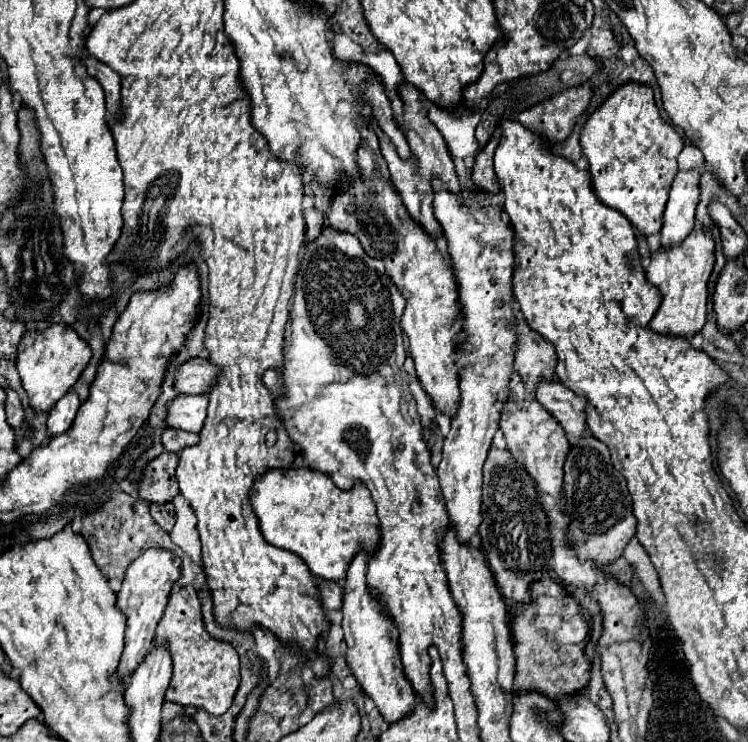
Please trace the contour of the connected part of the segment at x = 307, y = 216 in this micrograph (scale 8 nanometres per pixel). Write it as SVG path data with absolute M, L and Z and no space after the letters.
M310 208L310 210L304 210L304 220L306 220L306 242L316 240L322 228L326 226L326 216L320 210Z

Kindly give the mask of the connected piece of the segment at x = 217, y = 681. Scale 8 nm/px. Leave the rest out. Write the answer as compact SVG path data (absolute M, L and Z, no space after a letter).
M186 586L170 596L162 622L156 628L156 642L162 640L168 642L168 650L174 660L174 674L166 690L166 700L176 702L184 708L194 706L206 710L208 714L222 716L232 706L234 694L240 684L238 654L230 644L214 640L206 632L200 614L200 600L194 586Z

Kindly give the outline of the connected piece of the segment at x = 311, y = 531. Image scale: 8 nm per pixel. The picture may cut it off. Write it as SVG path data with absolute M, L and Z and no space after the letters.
M268 470L254 482L252 494L252 508L260 520L264 538L276 548L298 554L312 570L312 574L322 580L344 580L346 570L358 552L366 552L370 556L374 554L374 548L378 548L378 516L374 514L374 500L362 484L346 492L338 490L338 486L334 486L334 482L330 482L326 474L316 470Z

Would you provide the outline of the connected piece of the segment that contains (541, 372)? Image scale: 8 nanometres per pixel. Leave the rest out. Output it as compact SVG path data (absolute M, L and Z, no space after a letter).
M518 320L516 328L518 328L518 352L514 370L520 374L522 382L536 384L554 380L556 368L554 346L546 342L540 334L534 334L534 330L524 320Z

